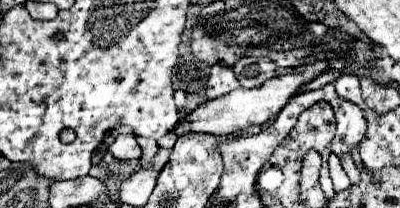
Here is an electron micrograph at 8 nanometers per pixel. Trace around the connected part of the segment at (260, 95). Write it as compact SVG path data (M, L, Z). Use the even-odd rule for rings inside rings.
M315 61L315 63L305 63L303 67L291 69L291 73L281 75L281 77L273 77L269 79L269 83L265 83L263 87L253 87L253 89L245 89L239 87L235 91L231 91L225 97L217 97L217 99L207 99L205 103L197 105L197 109L189 115L185 115L183 119L179 119L177 127L173 127L173 133L177 137L187 135L187 133L211 133L211 135L227 135L227 133L237 133L241 129L247 129L251 125L263 125L271 115L277 115L287 101L297 93L297 89L309 81L313 81L317 75L321 75L327 69L327 61Z

